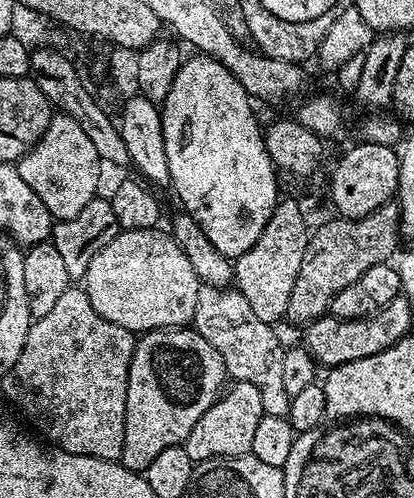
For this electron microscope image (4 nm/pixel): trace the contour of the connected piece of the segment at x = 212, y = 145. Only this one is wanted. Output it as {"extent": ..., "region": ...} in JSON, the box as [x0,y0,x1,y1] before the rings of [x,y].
{"extent":[161,55,280,259],"region":[[[191,55],[191,57],[180,64],[177,75],[173,79],[173,87],[169,87],[169,95],[161,102],[161,112],[163,115],[163,138],[165,139],[165,159],[169,159],[169,175],[171,176],[170,188],[175,189],[175,193],[179,196],[182,212],[188,213],[193,220],[199,224],[201,231],[205,231],[205,235],[209,235],[209,243],[213,243],[213,247],[217,247],[217,251],[221,251],[221,255],[232,259],[245,255],[245,251],[249,251],[249,247],[253,247],[253,243],[257,243],[257,239],[261,239],[261,231],[265,231],[265,225],[269,223],[269,219],[273,215],[275,206],[280,200],[279,185],[275,182],[277,170],[275,164],[271,162],[269,151],[263,142],[264,130],[259,129],[259,121],[255,118],[255,113],[251,110],[253,105],[252,98],[248,97],[247,92],[241,87],[241,83],[233,76],[229,70],[216,57],[206,55]]]}

